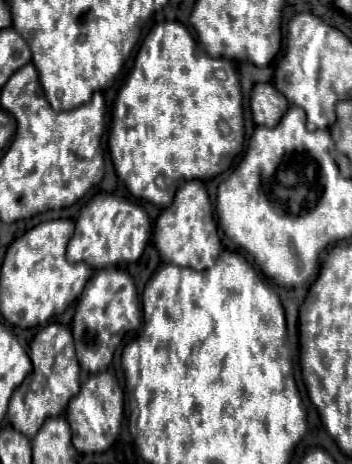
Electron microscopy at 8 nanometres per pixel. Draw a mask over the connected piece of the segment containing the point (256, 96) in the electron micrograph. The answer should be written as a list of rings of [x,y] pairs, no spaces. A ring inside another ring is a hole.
[[[270,82],[256,84],[252,88],[250,108],[252,108],[252,118],[256,124],[272,128],[280,122],[282,114],[288,110],[288,100],[282,92],[276,92],[276,88]]]

